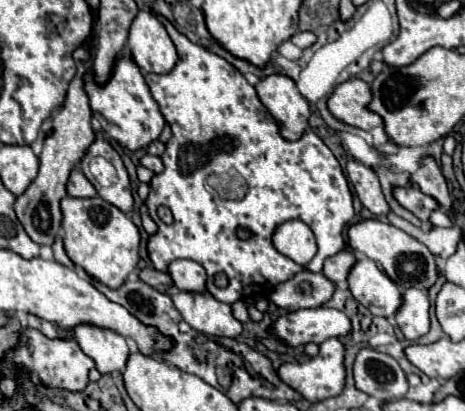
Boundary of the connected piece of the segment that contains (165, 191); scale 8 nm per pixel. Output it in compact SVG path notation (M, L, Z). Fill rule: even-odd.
M163 16L157 18L167 28L177 52L181 54L177 66L171 72L145 74L151 96L159 104L161 114L165 122L171 126L173 134L167 140L165 152L161 156L165 170L163 174L151 178L149 182L151 192L149 198L145 200L149 216L159 226L159 232L155 236L149 236L149 258L153 266L157 270L165 270L167 264L177 258L191 258L205 268L209 278L209 294L215 296L219 302L233 304L237 300L247 300L247 298L265 298L275 290L277 284L287 282L289 278L293 278L293 274L305 270L303 266L291 262L281 252L271 248L273 228L285 220L295 218L309 224L309 228L315 232L319 250L307 268L313 272L321 272L323 262L343 250L345 246L343 228L349 224L349 220L355 214L353 196L337 158L323 144L323 140L311 130L305 130L299 140L283 138L277 120L269 114L269 110L265 110L265 106L257 98L255 88L245 80L245 76L237 68L233 68L227 60L209 52L207 48L193 44L187 36L177 32L177 28L167 18ZM159 204L173 210L175 222L171 226L163 224L157 218ZM239 226L249 228L253 232L253 238L241 242L235 236L235 228ZM217 272L225 272L229 276L231 288L223 290L215 288L213 276Z

